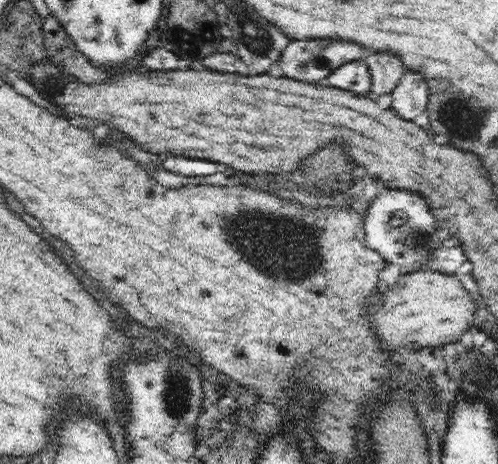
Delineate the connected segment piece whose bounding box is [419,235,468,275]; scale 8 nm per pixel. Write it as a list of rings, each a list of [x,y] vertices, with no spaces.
[[[444,235],[440,246],[434,250],[434,256],[430,260],[426,260],[422,266],[419,266],[419,269],[454,275],[466,260],[468,260],[468,257],[464,255],[462,243],[456,237]]]

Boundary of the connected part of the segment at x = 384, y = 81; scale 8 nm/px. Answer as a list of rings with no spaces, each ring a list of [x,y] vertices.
[[[376,52],[368,56],[368,68],[372,83],[370,92],[375,96],[391,93],[396,88],[400,76],[406,72],[402,60],[390,52]]]

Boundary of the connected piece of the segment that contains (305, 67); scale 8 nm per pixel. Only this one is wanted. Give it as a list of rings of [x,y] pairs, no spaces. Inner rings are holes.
[[[294,40],[278,62],[283,76],[316,83],[338,66],[364,56],[364,48],[344,40]]]

